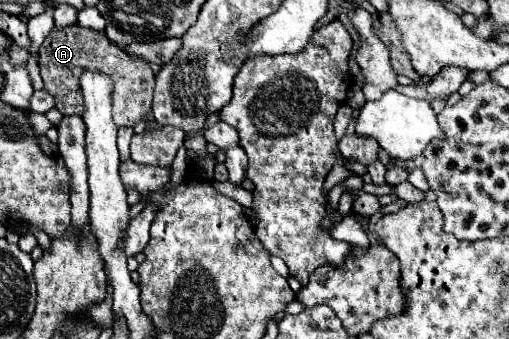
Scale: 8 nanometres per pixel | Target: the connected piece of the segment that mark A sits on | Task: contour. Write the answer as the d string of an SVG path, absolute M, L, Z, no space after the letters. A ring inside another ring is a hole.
M79 24L53 28L39 48L39 64L41 64L41 78L45 82L45 88L55 96L57 100L55 106L65 116L83 114L83 94L79 88L79 72L83 68L95 68L99 72L107 72L115 80L113 114L117 126L135 126L151 110L155 74L149 62L119 50L103 30L83 28Z

